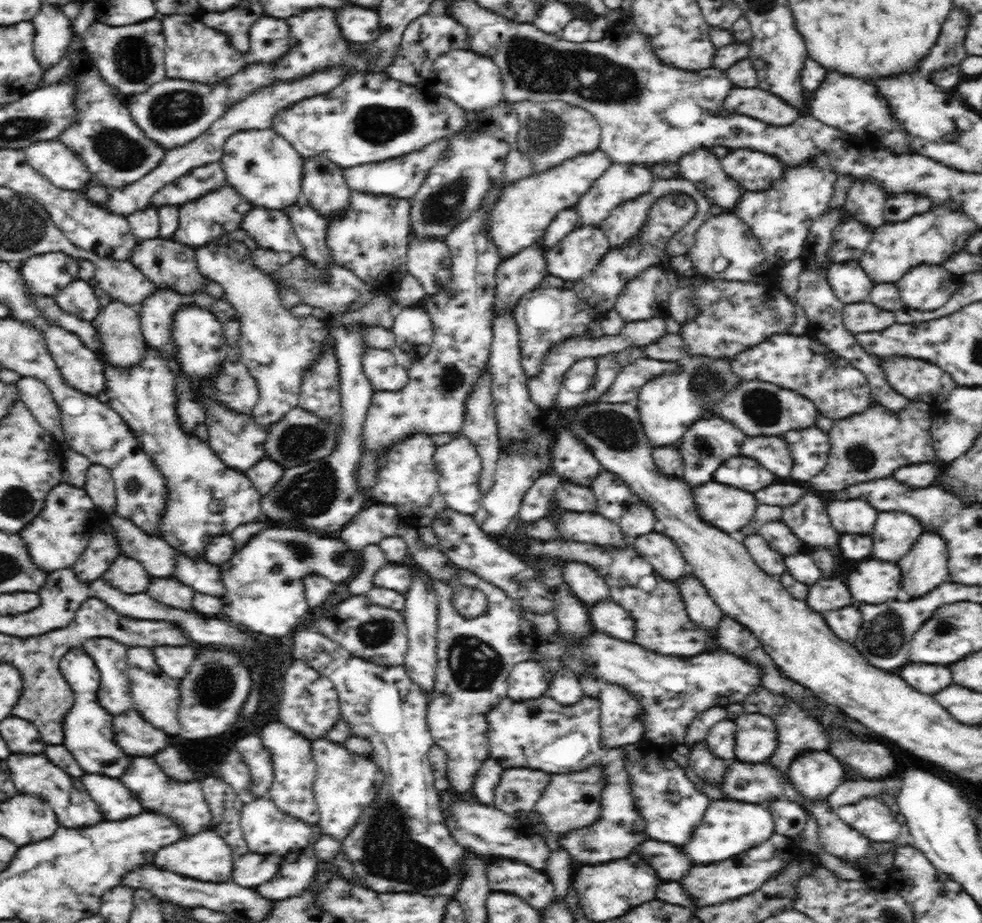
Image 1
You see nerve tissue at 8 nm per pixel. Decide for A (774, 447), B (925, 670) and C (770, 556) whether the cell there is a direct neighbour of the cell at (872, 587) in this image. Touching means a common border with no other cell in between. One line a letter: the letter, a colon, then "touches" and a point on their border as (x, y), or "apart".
A: apart
B: apart
C: apart

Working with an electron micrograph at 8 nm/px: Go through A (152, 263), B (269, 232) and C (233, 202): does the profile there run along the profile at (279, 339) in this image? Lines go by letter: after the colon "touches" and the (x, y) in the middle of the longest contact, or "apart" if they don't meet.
A: touches (196, 263)
B: touches (250, 236)
C: touches (231, 231)

